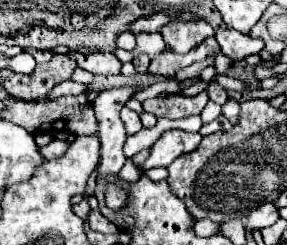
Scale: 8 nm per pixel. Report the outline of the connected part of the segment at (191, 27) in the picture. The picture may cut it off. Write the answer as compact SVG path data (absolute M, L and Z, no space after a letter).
M170 21L160 29L166 45L176 49L176 53L188 53L192 47L202 43L206 37L214 35L214 31L204 23L188 23L188 21Z

